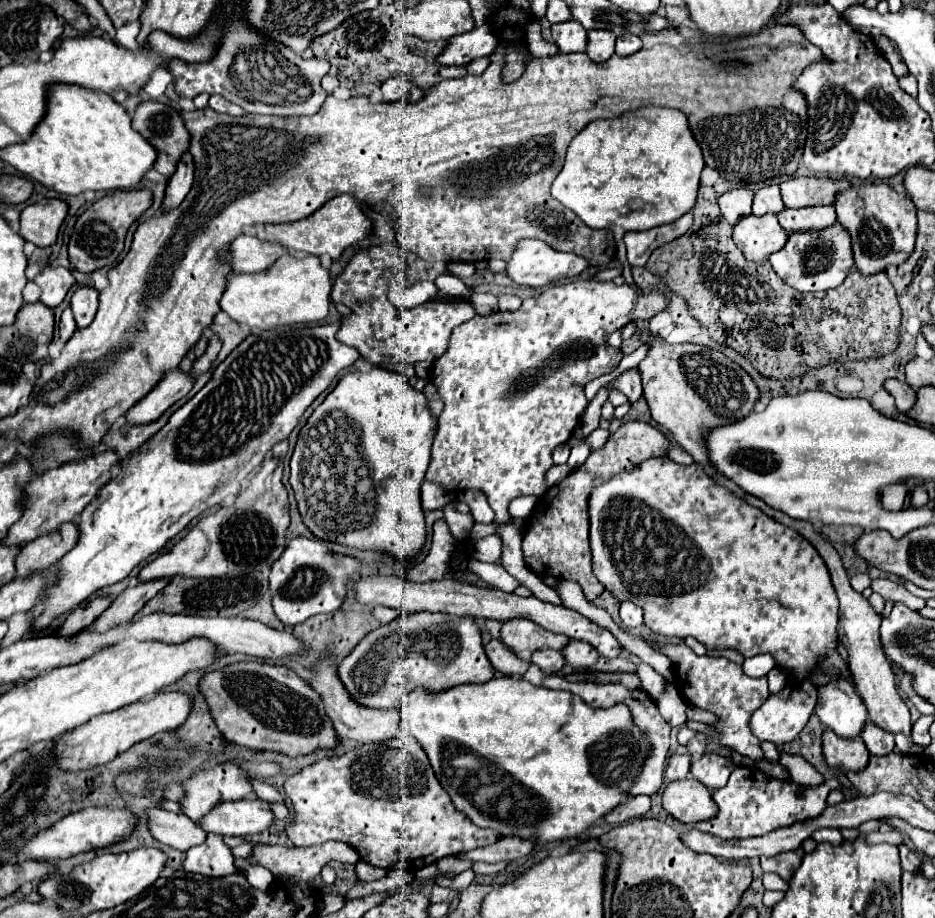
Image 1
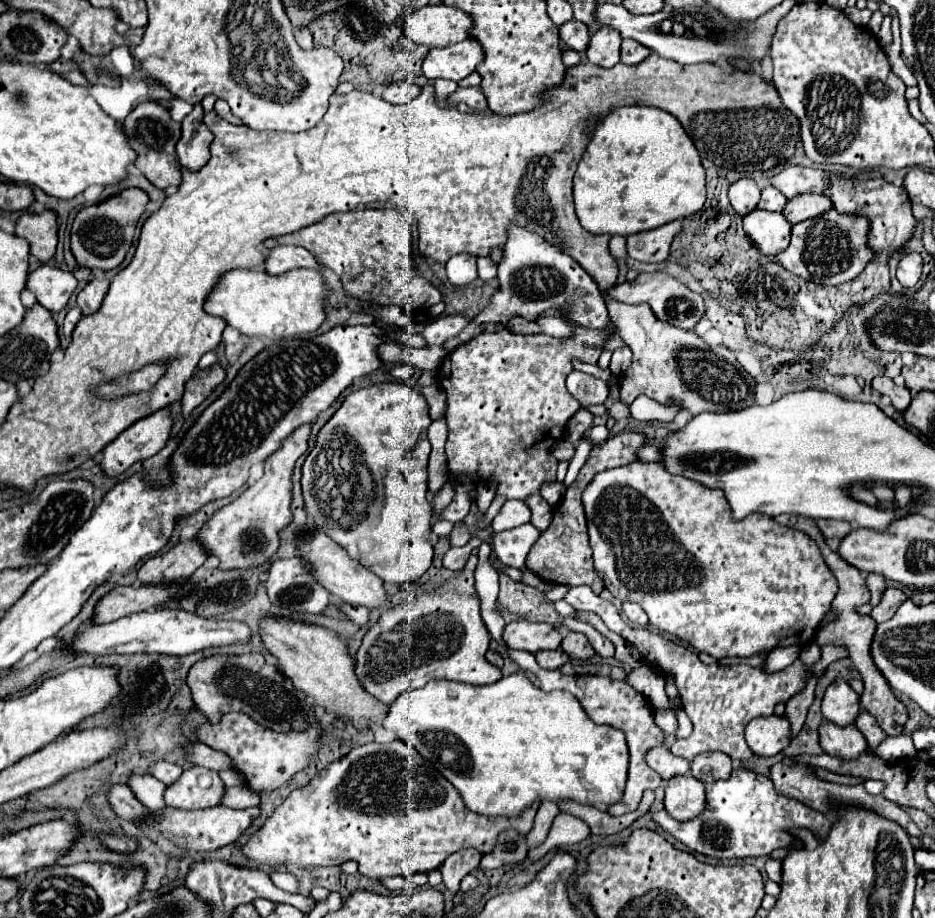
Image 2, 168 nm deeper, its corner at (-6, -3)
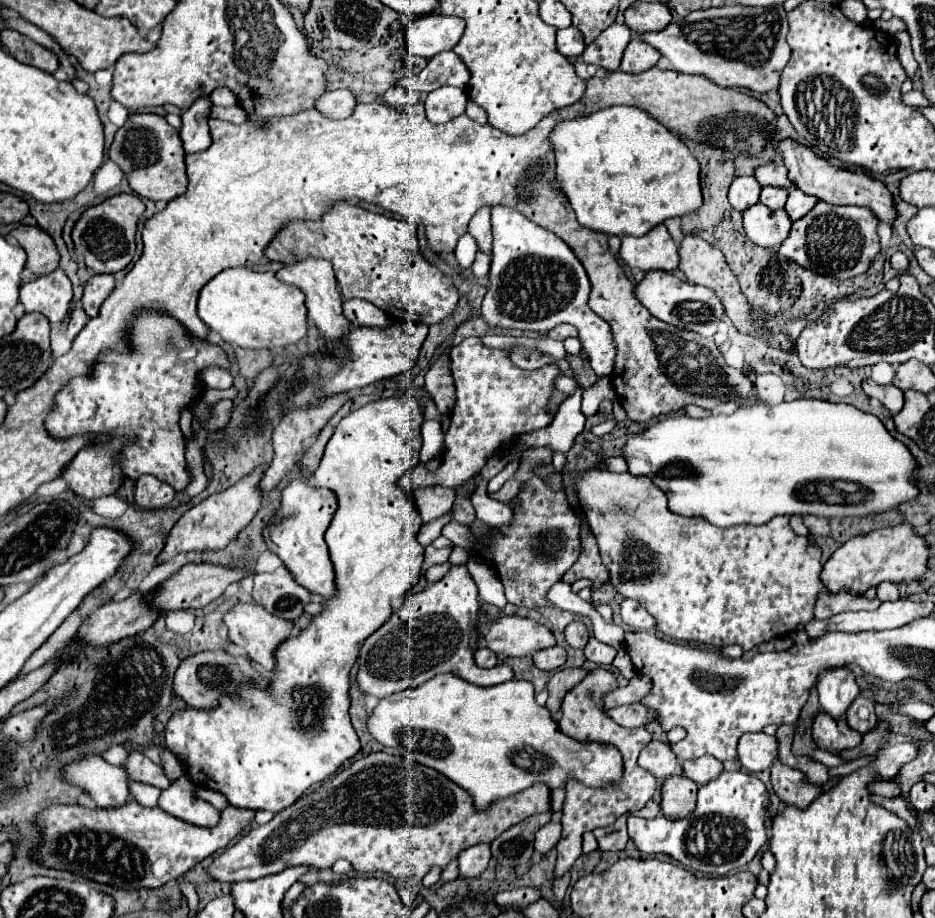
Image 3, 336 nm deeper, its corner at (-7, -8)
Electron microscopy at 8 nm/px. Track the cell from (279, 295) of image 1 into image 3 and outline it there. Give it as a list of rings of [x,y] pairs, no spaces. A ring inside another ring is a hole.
[[[247,267],[225,269],[223,273],[215,275],[201,289],[197,311],[199,311],[199,317],[207,323],[207,327],[217,331],[223,337],[223,341],[227,341],[231,345],[237,345],[237,347],[243,347],[243,349],[263,349],[263,347],[267,347],[271,351],[279,351],[287,345],[297,343],[299,339],[303,339],[307,335],[307,307],[305,307],[303,291],[275,279],[273,273],[261,273],[261,271],[247,269]]]

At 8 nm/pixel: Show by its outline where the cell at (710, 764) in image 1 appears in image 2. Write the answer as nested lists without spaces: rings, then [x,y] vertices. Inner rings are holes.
[[[704,752],[702,756],[696,756],[690,764],[692,776],[698,778],[704,784],[712,784],[716,780],[724,780],[732,772],[732,760],[730,756],[722,752]]]

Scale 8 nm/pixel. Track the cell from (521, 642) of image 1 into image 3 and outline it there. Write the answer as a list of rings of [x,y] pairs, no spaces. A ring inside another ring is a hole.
[[[503,615],[501,619],[491,623],[485,643],[493,653],[503,653],[509,657],[525,657],[541,649],[553,647],[555,637],[545,625],[539,625],[531,619]]]

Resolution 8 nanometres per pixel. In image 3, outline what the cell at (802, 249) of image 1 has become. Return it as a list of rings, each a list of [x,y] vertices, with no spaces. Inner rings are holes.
[[[827,203],[815,205],[807,217],[793,223],[787,241],[781,245],[779,255],[811,269],[825,277],[835,277],[839,281],[861,275],[869,269],[871,261],[879,253],[877,219],[865,207],[835,207]]]

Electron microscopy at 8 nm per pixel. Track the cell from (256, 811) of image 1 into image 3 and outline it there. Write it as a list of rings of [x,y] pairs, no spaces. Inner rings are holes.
[[[133,797],[117,809],[89,809],[83,805],[59,805],[45,809],[37,823],[41,825],[45,843],[41,845],[39,859],[43,865],[55,869],[67,869],[77,875],[85,875],[89,879],[111,883],[127,891],[161,887],[171,879],[181,877],[191,867],[195,867],[205,857],[213,855],[219,849],[225,849],[231,839],[235,839],[245,827],[249,827],[255,819],[255,811],[227,807],[221,813],[221,819],[215,827],[199,827],[187,821],[181,821],[163,809],[147,809],[141,807]],[[127,833],[143,833],[145,837],[133,837]],[[159,855],[167,855],[171,859],[171,871],[167,875],[155,877],[151,867]]]

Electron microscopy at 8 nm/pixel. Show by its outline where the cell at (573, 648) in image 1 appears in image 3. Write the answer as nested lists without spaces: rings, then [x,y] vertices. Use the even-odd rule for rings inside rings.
[[[581,621],[571,623],[571,625],[565,629],[565,639],[567,639],[567,643],[569,643],[573,649],[585,649],[585,645],[587,645],[587,641],[589,641],[587,627],[585,627]]]

